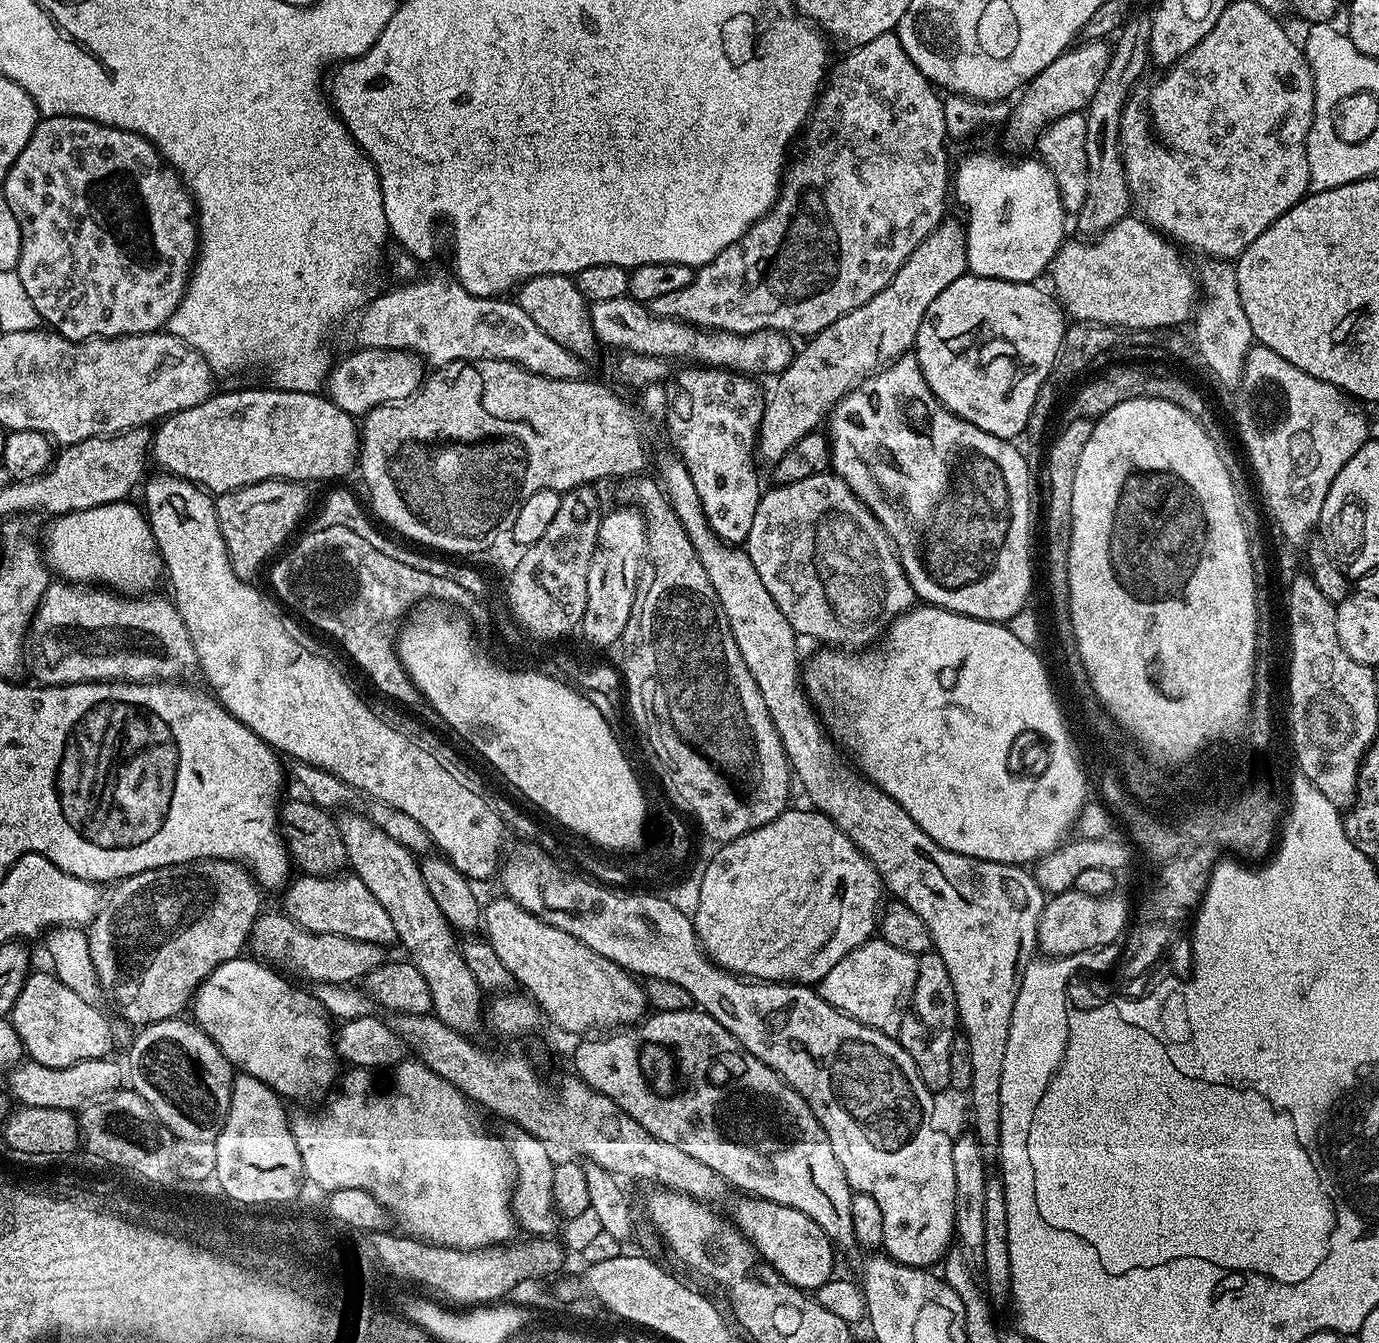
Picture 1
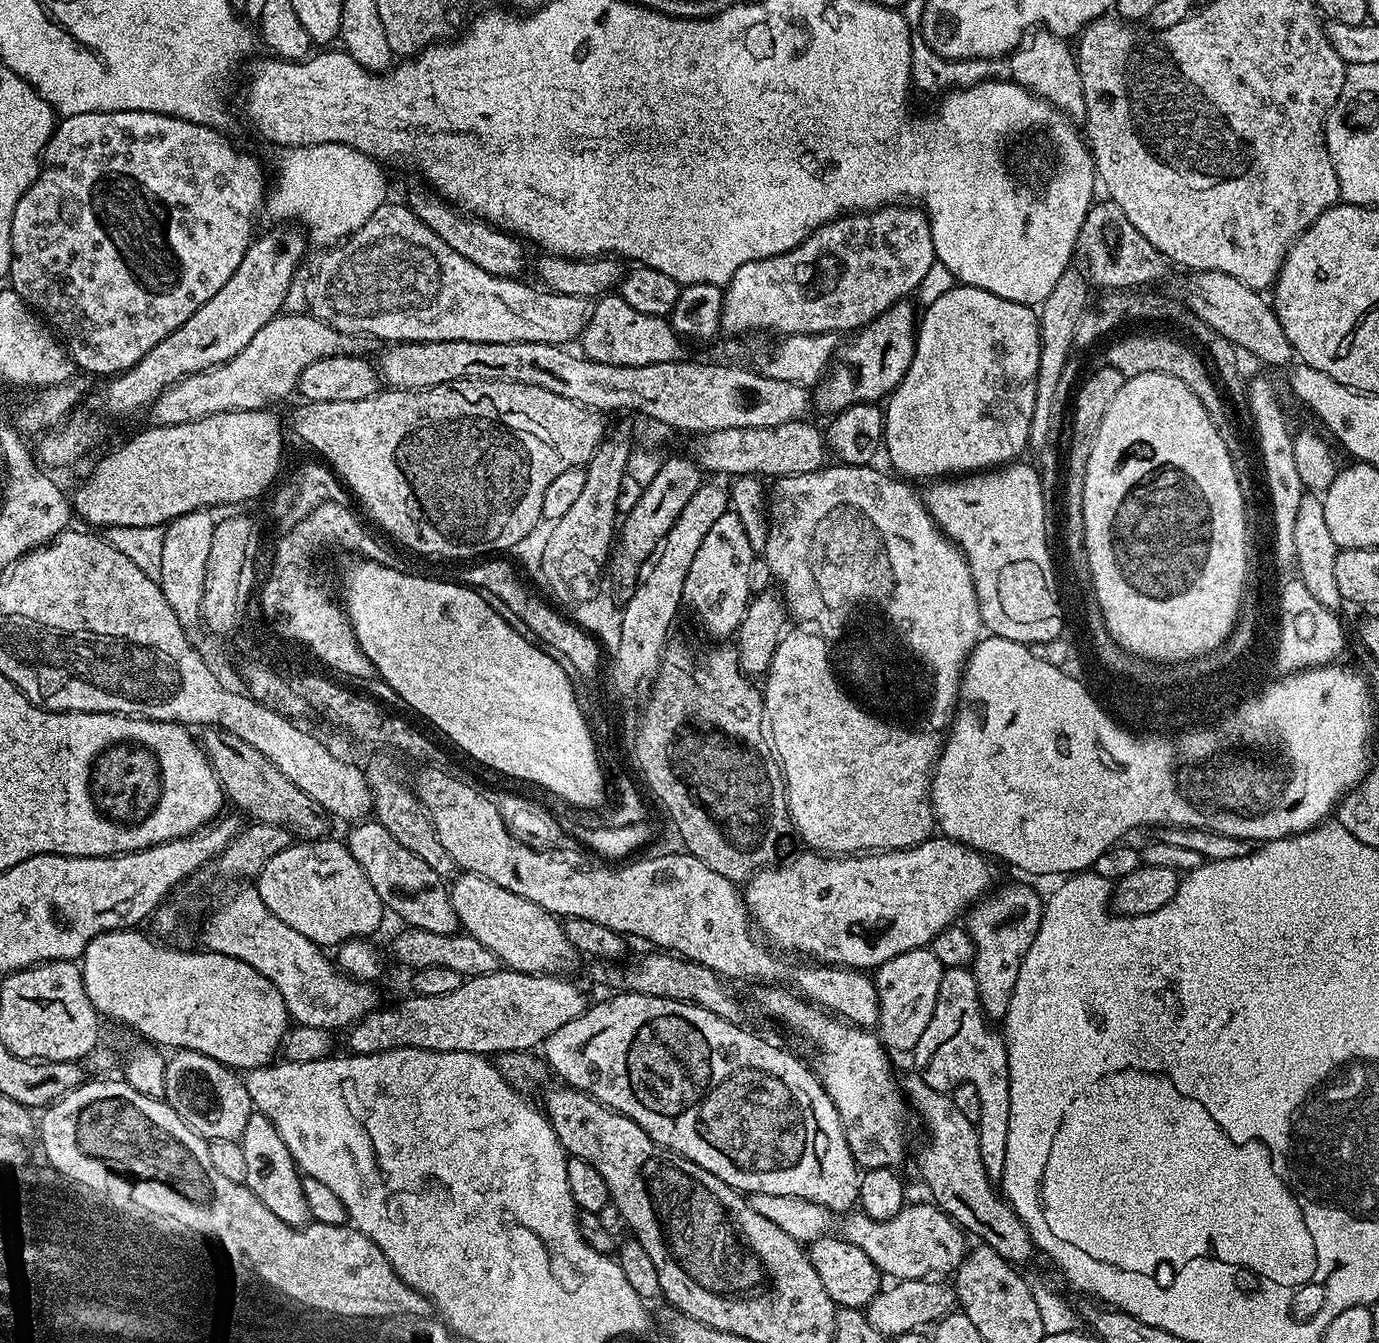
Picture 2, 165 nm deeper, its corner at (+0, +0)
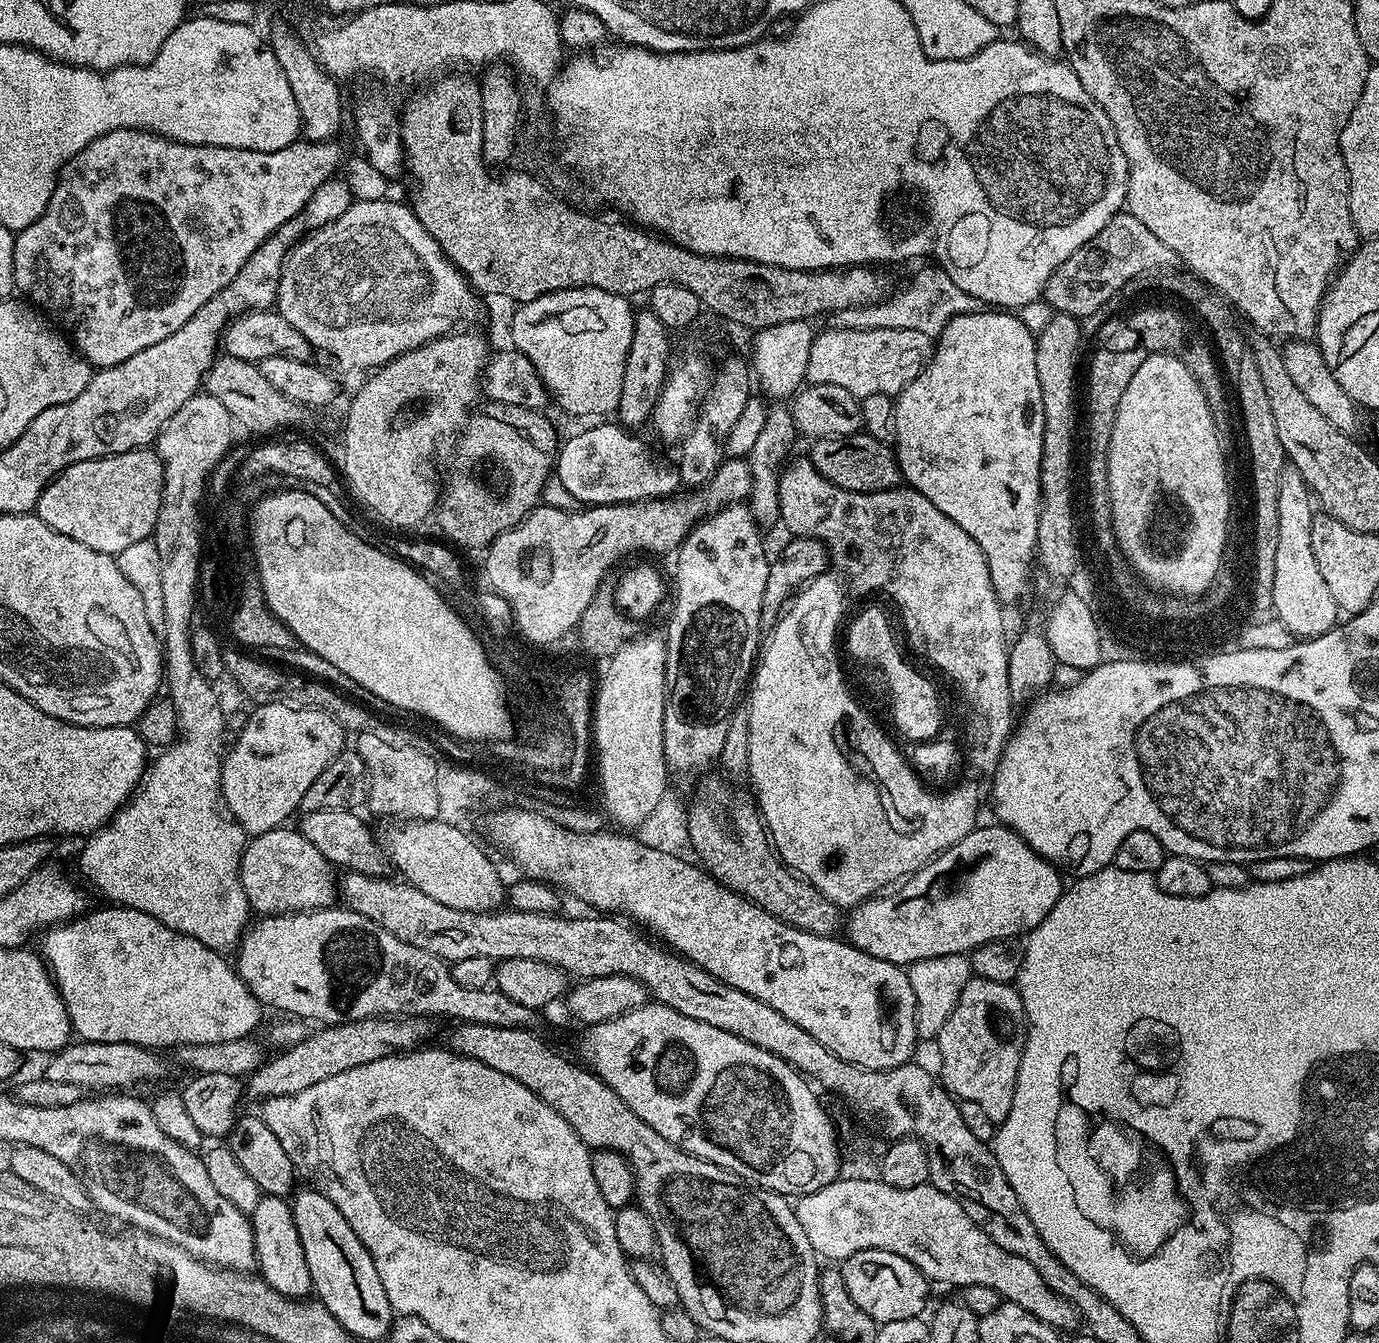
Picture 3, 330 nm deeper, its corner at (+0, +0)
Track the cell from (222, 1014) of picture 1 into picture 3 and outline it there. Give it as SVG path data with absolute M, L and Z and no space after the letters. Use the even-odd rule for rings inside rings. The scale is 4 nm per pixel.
M104 906L97 912L91 910L85 911L79 918L71 922L55 925L43 933L44 949L42 955L52 973L52 979L56 981L56 988L60 991L60 996L64 1000L64 1005L68 1011L68 1017L72 1023L73 1033L81 1041L90 1042L122 1042L123 1044L137 1044L143 1048L153 1050L175 1050L182 1044L210 1044L212 1042L234 1042L251 1037L252 1032L260 1024L260 1012L262 1005L256 995L246 986L246 982L241 978L240 973L236 971L231 963L228 964L223 955L190 938L181 932L170 930L158 918L150 914L142 914L142 910L134 910L123 906Z

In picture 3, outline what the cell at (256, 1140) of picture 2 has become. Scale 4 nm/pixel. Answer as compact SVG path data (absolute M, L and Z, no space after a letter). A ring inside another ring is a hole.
M261 1195L250 1219L256 1243L256 1263L264 1283L283 1296L307 1297L313 1291L310 1266L306 1266L306 1254L302 1250L302 1238L298 1238L291 1203L283 1196Z

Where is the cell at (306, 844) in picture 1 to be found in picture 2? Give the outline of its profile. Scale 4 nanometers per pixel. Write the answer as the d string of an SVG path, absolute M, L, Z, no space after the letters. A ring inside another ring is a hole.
M211 726L203 729L204 740L202 736L202 747L205 756L212 764L216 776L220 780L220 786L224 789L225 797L232 800L245 812L252 816L253 821L261 824L277 824L283 828L289 828L293 837L305 840L322 840L329 835L328 823L330 817L314 798L310 798L270 758L262 758L254 746L242 742L238 734L230 734L221 728Z

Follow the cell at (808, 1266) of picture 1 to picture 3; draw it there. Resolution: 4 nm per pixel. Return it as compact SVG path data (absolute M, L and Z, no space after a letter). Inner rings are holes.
M858 1250L858 1254L850 1254L839 1265L846 1282L846 1290L850 1290L850 1298L870 1314L877 1325L899 1320L914 1320L921 1315L920 1311L928 1304L928 1288L930 1282L902 1254L890 1254L890 1250Z

